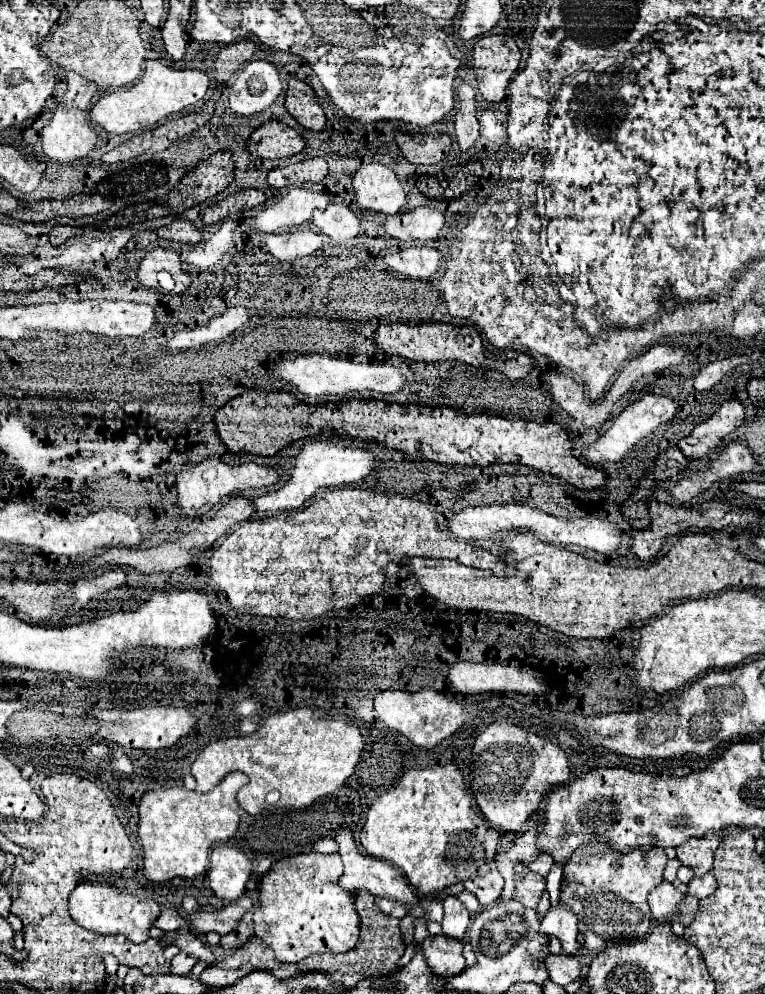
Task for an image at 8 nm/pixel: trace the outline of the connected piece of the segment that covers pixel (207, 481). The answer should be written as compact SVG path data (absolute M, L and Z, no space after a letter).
M206 460L206 462L200 462L198 466L182 472L176 478L178 508L188 516L206 514L214 504L218 504L228 494L244 492L244 490L250 490L250 488L272 486L272 484L278 482L280 476L282 476L282 470L276 468L276 466L262 466L262 464L256 464L256 462L244 462L240 466L228 466L222 460Z

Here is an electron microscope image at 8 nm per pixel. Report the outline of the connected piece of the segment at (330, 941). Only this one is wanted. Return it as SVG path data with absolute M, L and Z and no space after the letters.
M298 854L276 862L260 880L260 910L254 914L254 932L274 950L280 962L300 962L310 954L348 952L360 934L360 916L354 908L354 894L338 886L342 860L338 854Z

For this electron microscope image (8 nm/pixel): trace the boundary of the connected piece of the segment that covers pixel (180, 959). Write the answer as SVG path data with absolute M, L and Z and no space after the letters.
M180 952L176 958L172 958L172 968L170 968L170 972L172 972L172 974L186 974L186 976L188 976L196 962L198 962L198 958L192 958L190 954Z

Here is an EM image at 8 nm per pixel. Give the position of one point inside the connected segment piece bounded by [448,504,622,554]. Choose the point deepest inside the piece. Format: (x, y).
(477, 522)

